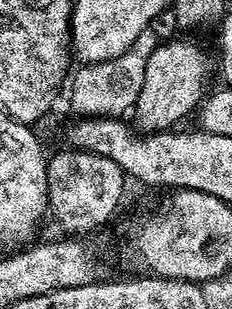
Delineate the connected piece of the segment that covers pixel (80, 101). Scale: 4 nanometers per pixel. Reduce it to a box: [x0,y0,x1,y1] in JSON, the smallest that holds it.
[69,31,159,118]

